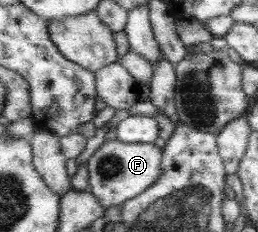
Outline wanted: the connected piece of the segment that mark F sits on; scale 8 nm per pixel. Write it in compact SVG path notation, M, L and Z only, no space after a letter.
M109 140L94 152L88 159L89 187L88 192L97 196L101 207L109 210L124 205L130 199L141 195L154 184L162 173L162 148L149 143L122 143L122 140Z

